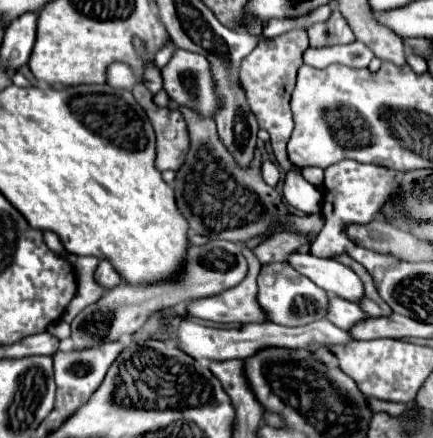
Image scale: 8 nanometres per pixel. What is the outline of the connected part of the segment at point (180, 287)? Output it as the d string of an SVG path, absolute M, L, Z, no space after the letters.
M207 241L201 247L193 247L187 253L187 269L175 283L159 283L159 285L145 285L145 287L133 287L127 283L117 285L115 289L105 291L105 295L85 307L71 323L71 343L73 349L89 349L103 343L119 341L123 335L131 335L141 329L141 325L147 321L147 317L155 311L169 309L177 303L187 303L193 299L209 297L223 293L225 289L235 287L247 277L247 259L237 251L237 245L231 241Z

